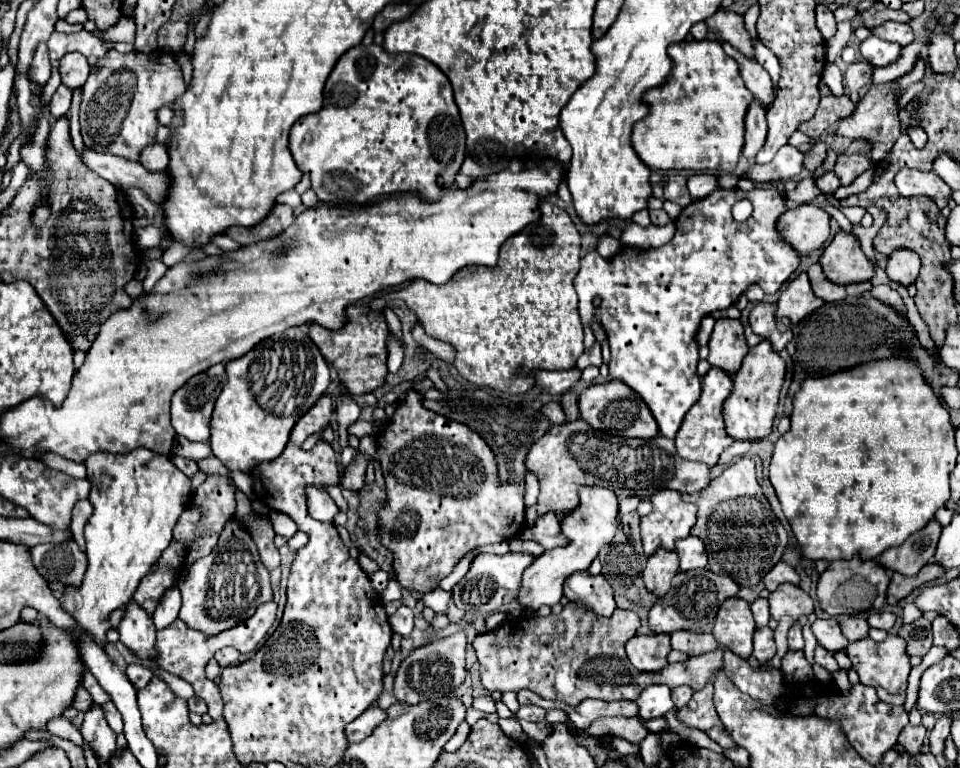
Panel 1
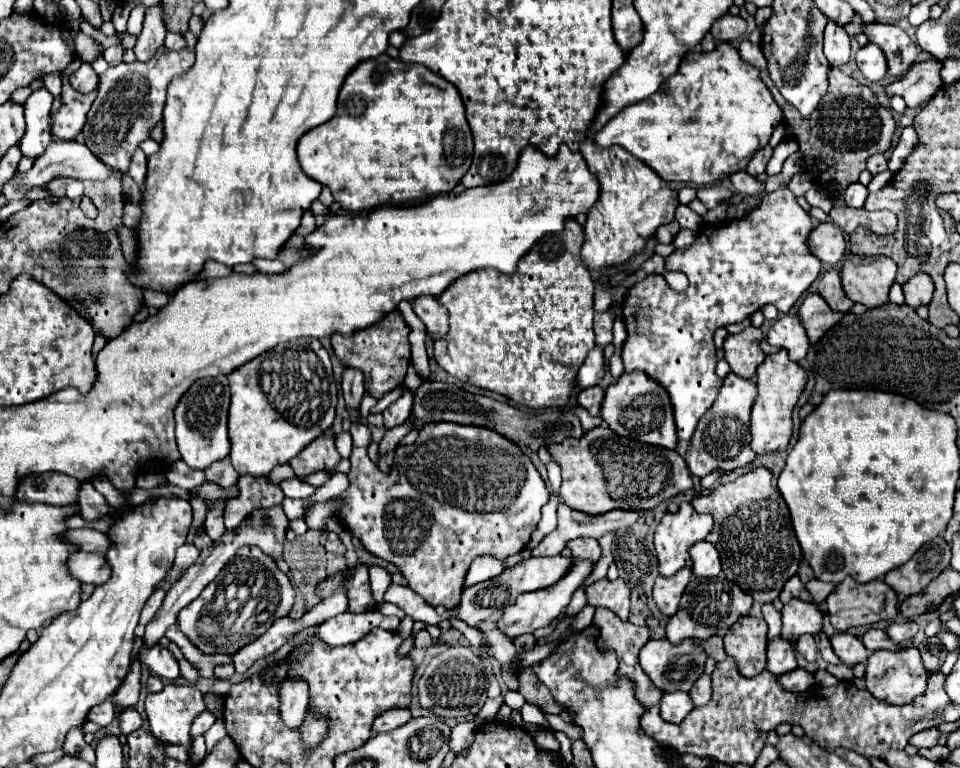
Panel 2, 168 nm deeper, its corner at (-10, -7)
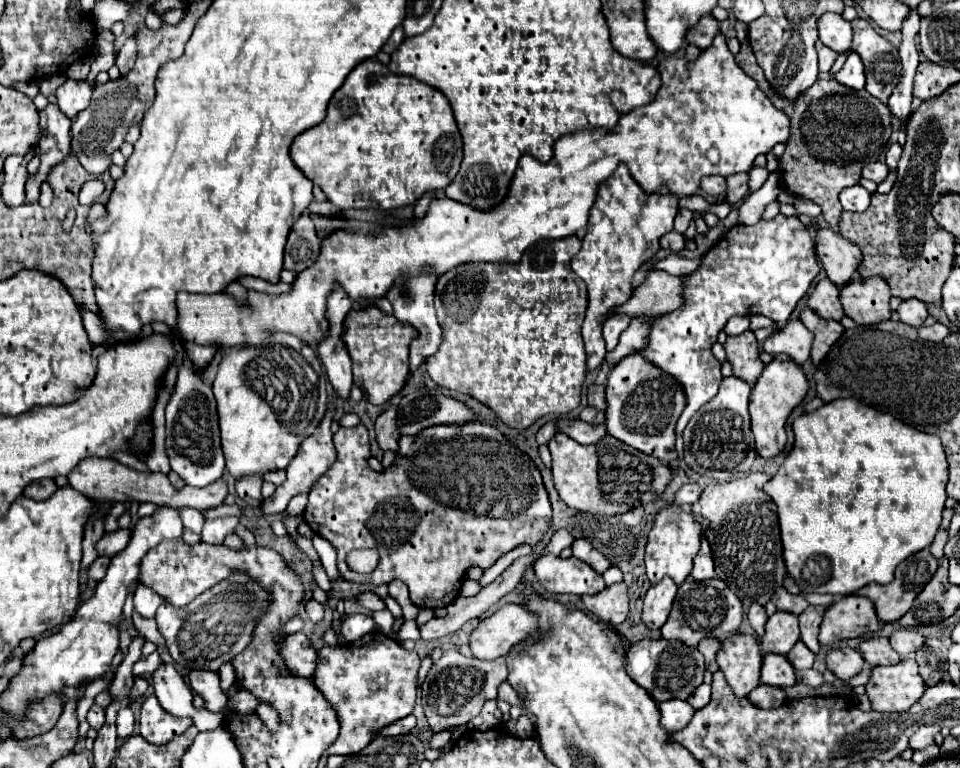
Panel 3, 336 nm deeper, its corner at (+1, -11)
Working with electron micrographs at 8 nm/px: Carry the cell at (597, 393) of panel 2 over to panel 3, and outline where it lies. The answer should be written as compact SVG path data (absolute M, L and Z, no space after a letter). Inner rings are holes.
M600 384L588 386L588 404L598 408L598 410L606 410L606 392L604 392L604 386L600 386Z

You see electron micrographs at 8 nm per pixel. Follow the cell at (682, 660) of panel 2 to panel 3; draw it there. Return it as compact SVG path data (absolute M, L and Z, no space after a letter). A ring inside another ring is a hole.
M644 638L638 644L632 646L632 650L636 648L648 648L650 650L650 658L652 658L652 666L646 670L644 676L638 676L636 682L640 686L644 686L646 690L650 690L652 698L656 702L664 702L664 700L672 700L672 698L680 698L686 700L704 680L704 656L698 652L698 648L690 648L680 640L650 640Z

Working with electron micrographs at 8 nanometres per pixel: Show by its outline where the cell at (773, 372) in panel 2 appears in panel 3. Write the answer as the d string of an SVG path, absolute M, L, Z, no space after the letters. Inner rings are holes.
M778 354L762 372L758 382L750 394L750 418L752 418L752 432L756 436L756 452L762 458L778 456L786 446L786 420L790 412L804 400L808 392L808 380L798 364L790 360L790 356Z

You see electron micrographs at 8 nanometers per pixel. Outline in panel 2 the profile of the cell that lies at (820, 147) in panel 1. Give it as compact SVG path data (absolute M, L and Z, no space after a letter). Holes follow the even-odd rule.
M925 60L913 64L905 76L889 82L885 92L889 98L901 96L907 108L921 106L929 96L933 96L941 88L941 62L939 60Z

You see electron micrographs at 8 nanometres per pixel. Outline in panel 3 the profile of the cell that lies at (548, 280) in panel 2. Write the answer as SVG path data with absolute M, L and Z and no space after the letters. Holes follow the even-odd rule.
M566 236L566 238L558 238L558 240L540 240L536 244L532 244L518 262L514 264L482 264L482 262L472 262L472 264L464 264L458 268L452 268L450 272L442 274L438 284L436 284L436 314L438 314L438 322L442 326L442 344L438 348L438 352L434 356L430 356L430 360L426 362L428 366L428 374L430 378L448 390L456 390L462 394L468 394L472 398L476 398L478 402L482 402L484 406L488 406L498 420L502 420L506 426L516 428L516 430L526 430L528 426L532 426L538 418L549 414L558 414L564 416L568 412L572 412L574 408L578 408L580 404L580 390L586 378L586 350L584 350L584 342L582 342L582 322L586 316L586 306L588 306L588 296L586 296L586 284L584 280L580 280L578 276L574 276L574 270L570 268L570 260L576 256L576 252L580 250L580 240L578 236Z

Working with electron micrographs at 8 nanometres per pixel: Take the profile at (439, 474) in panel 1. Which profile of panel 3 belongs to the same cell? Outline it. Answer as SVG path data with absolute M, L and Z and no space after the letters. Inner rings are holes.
M490 424L430 426L414 436L402 436L392 468L382 474L368 465L371 451L364 425L340 428L334 434L334 446L338 458L308 492L304 520L318 536L336 548L338 570L344 580L380 586L398 578L408 584L410 600L418 608L434 610L458 598L460 582L470 566L490 568L500 556L522 544L536 546L550 528L552 506L540 470L528 454ZM358 548L376 548L380 552L378 568L372 574L356 574L346 566L346 554Z

